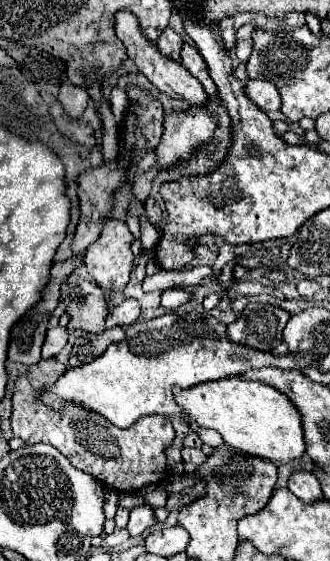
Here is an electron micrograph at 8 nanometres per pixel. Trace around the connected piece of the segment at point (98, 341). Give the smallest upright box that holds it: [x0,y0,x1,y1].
[69,326,125,366]

